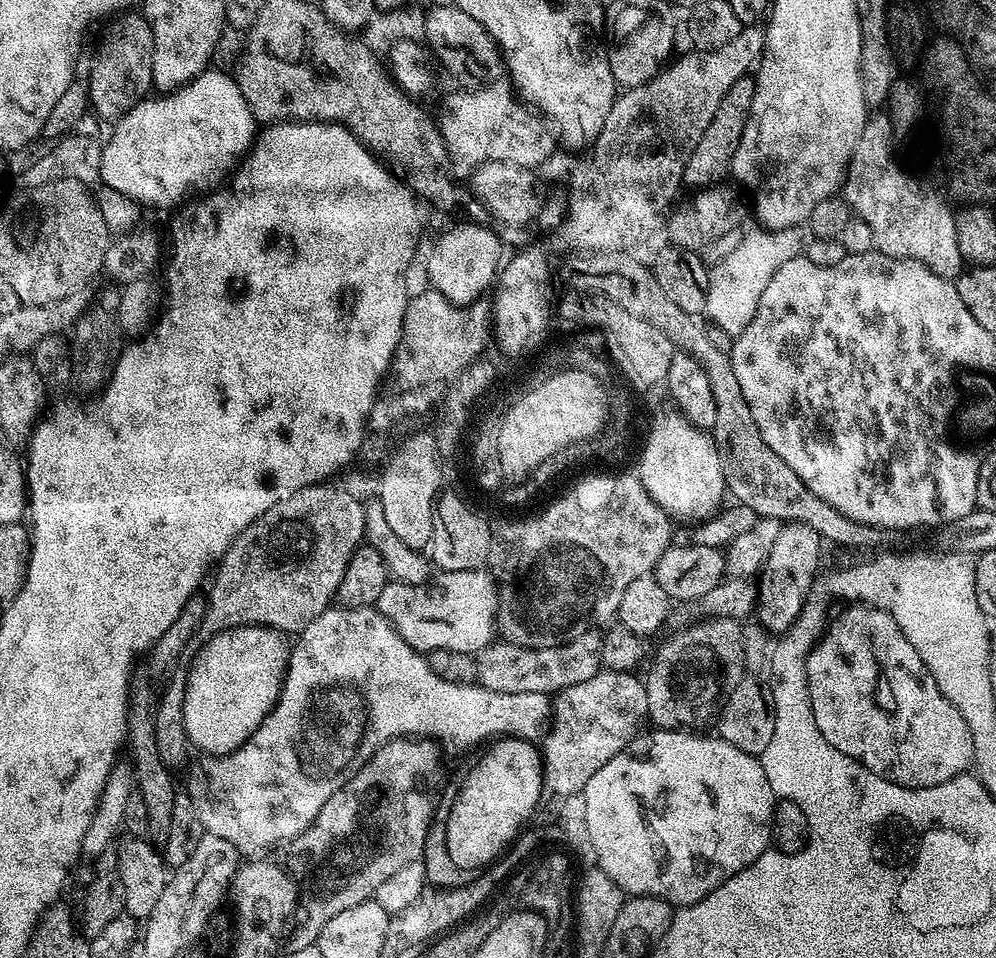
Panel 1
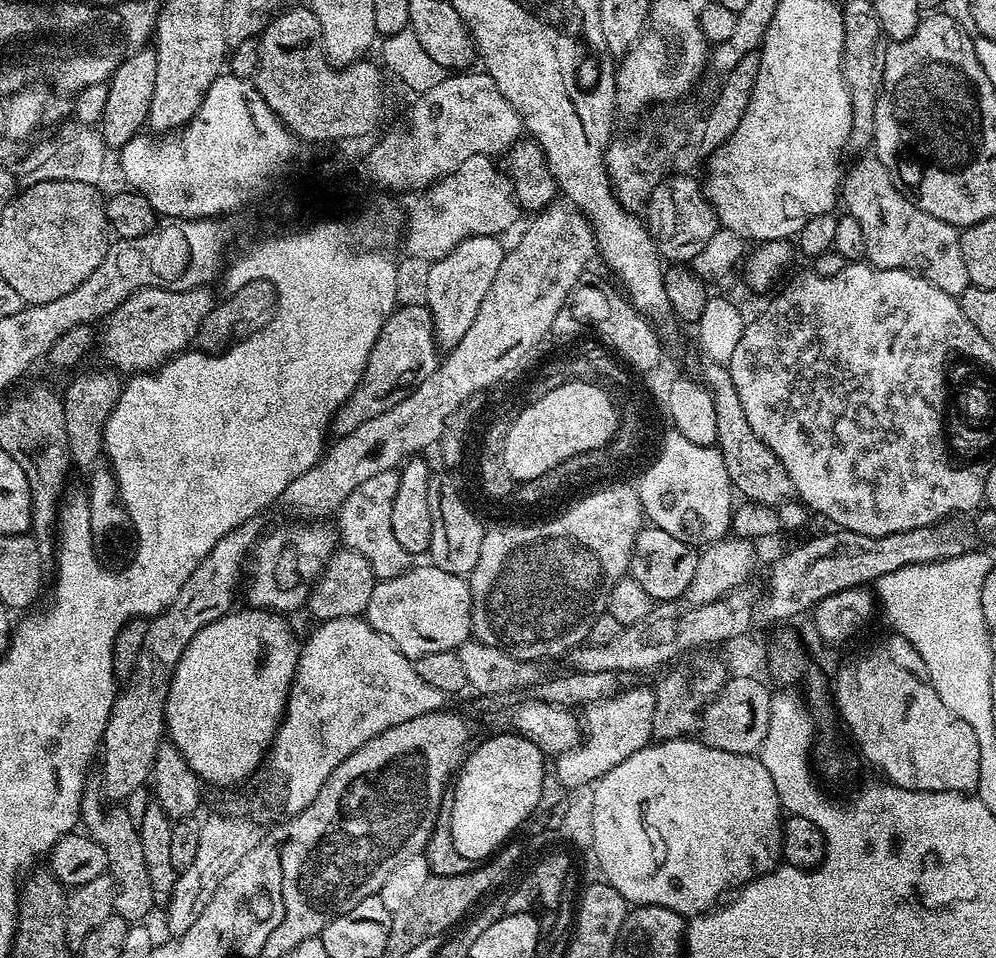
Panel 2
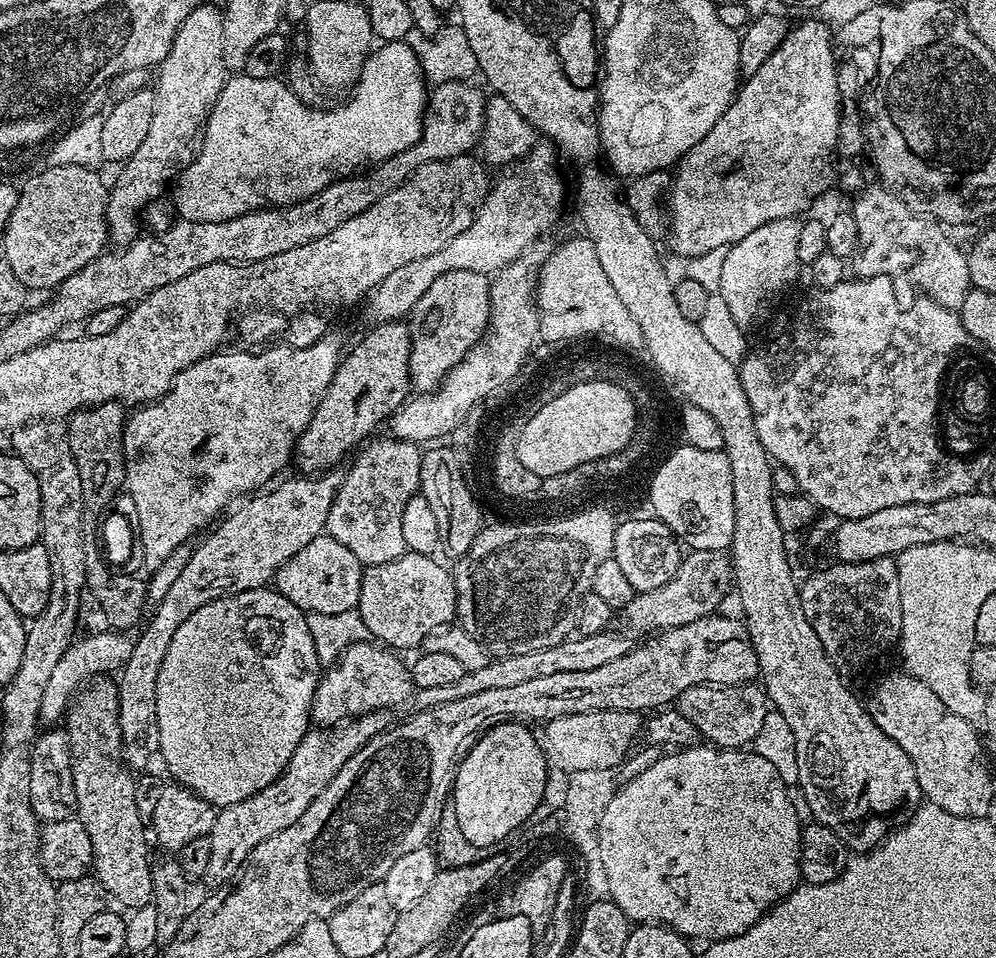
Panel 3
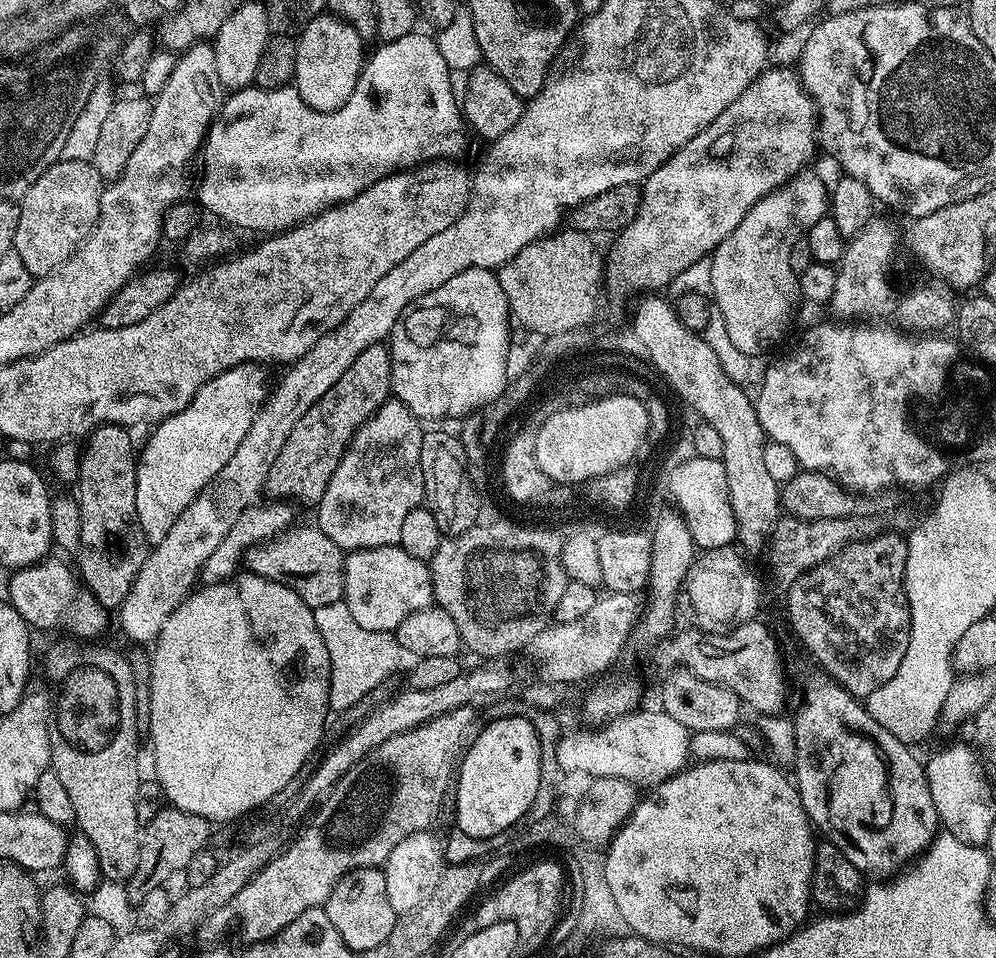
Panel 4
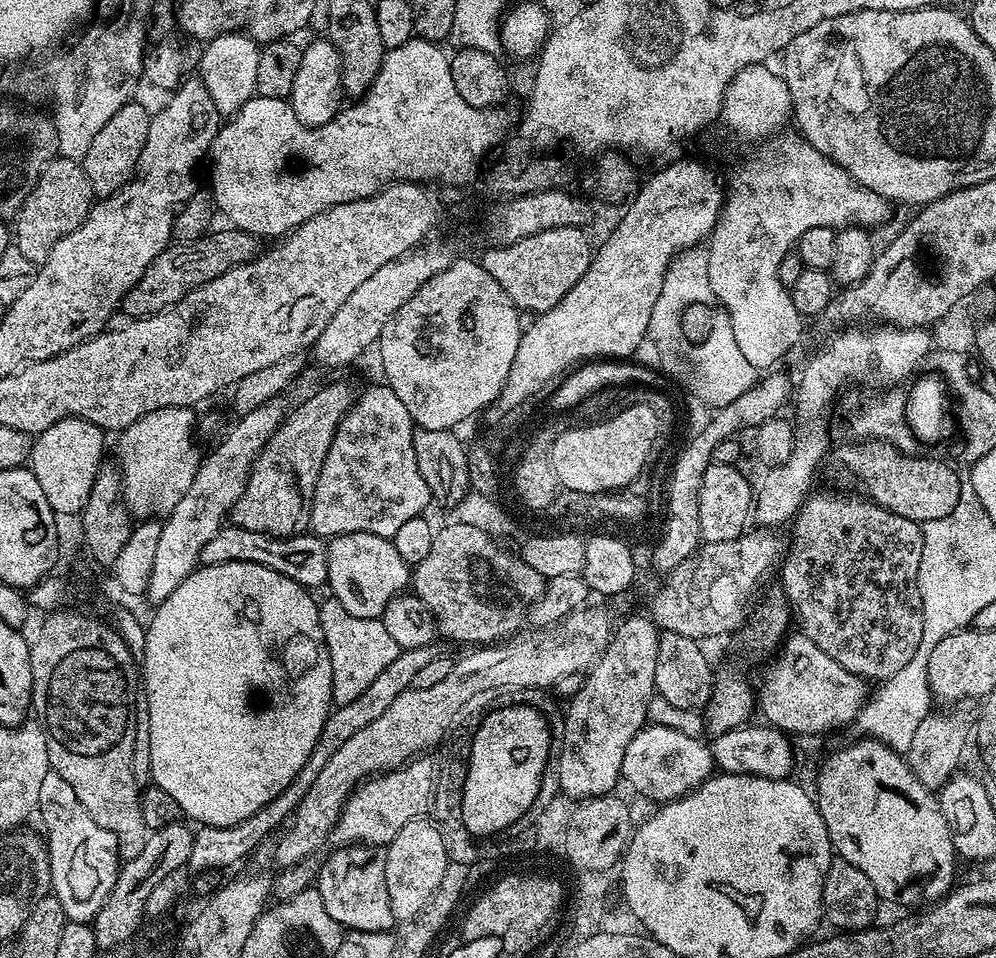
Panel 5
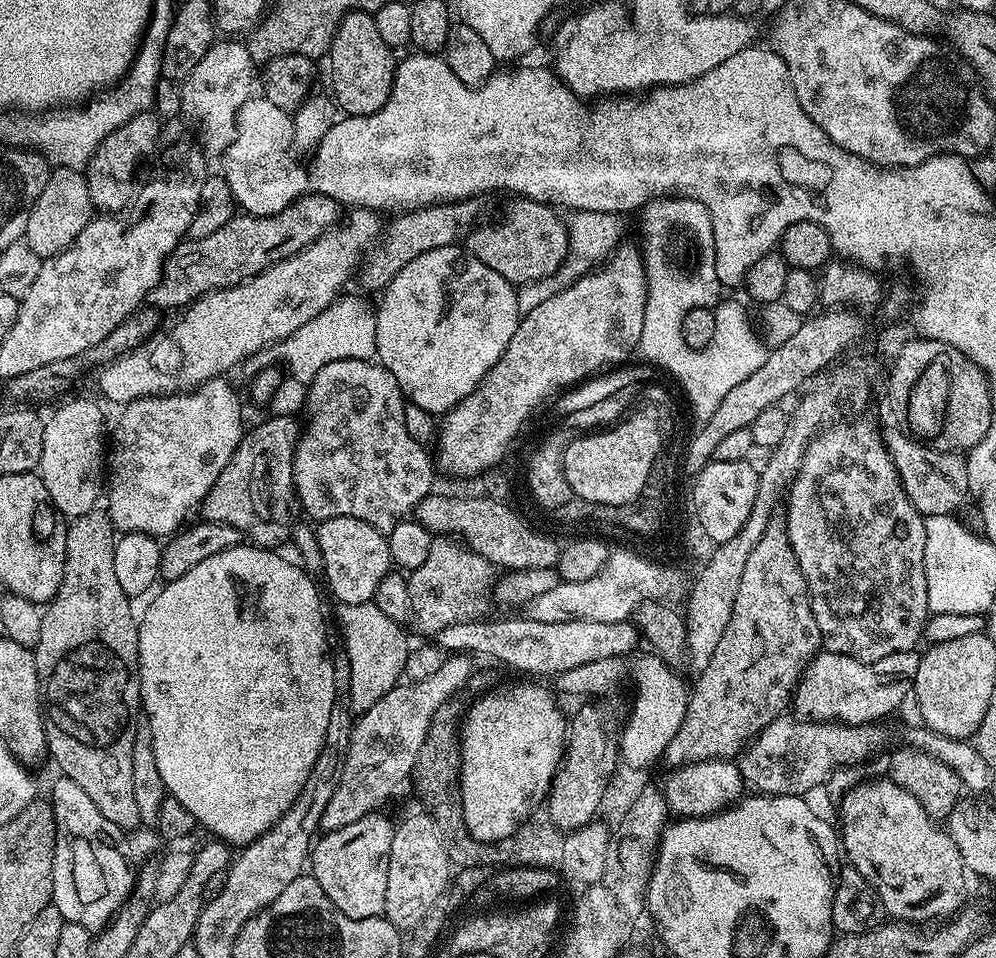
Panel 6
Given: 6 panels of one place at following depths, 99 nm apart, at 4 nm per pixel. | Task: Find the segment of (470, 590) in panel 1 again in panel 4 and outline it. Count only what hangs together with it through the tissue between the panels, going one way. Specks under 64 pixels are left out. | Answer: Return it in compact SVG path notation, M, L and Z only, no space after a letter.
M394 544L348 552L344 557L344 595L342 599L349 607L354 620L363 629L395 633L396 627L406 618L410 618L410 614L433 607L431 567L425 561L414 558L414 554L406 554L404 548Z

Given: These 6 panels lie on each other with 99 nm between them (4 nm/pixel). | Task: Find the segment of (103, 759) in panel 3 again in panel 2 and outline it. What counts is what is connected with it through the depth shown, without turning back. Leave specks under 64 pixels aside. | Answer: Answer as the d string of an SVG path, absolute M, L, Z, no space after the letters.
M85 787L84 797L80 803L80 819L87 835L91 836L106 850L108 855L108 872L115 880L116 890L112 894L114 899L113 911L115 915L127 920L128 923L141 923L145 921L151 908L155 907L153 890L150 878L147 877L146 859L143 858L142 842L139 840L139 827L134 822L130 822L123 810L107 812L105 797L99 787Z

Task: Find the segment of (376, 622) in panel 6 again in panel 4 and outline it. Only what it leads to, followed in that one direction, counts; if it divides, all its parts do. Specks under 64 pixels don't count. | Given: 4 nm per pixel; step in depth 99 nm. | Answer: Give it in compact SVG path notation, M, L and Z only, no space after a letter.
M343 602L331 603L313 609L326 652L330 657L331 688L328 691L329 709L333 712L346 712L355 704L361 703L371 688L376 687L388 674L394 671L402 657L400 643L391 632L363 629L350 614Z

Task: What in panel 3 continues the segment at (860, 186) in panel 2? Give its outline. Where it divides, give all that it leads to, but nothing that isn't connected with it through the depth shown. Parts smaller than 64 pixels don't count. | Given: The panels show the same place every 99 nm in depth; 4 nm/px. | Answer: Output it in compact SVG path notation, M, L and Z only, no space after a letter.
M880 184L863 189L855 200L850 211L858 229L858 242L850 258L851 273L857 279L864 279L889 276L900 270L912 275L913 282L927 299L938 302L943 308L959 311L972 288L969 262L967 253L952 242L945 233L945 227L931 217L910 211L896 195Z

